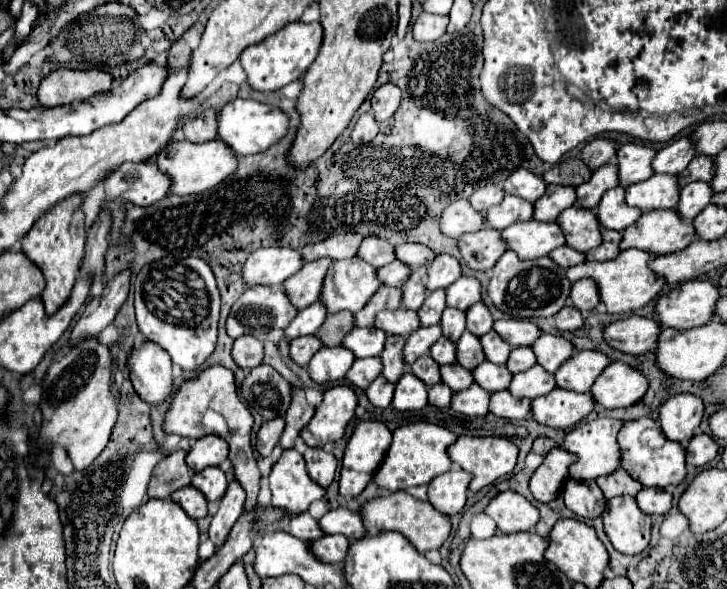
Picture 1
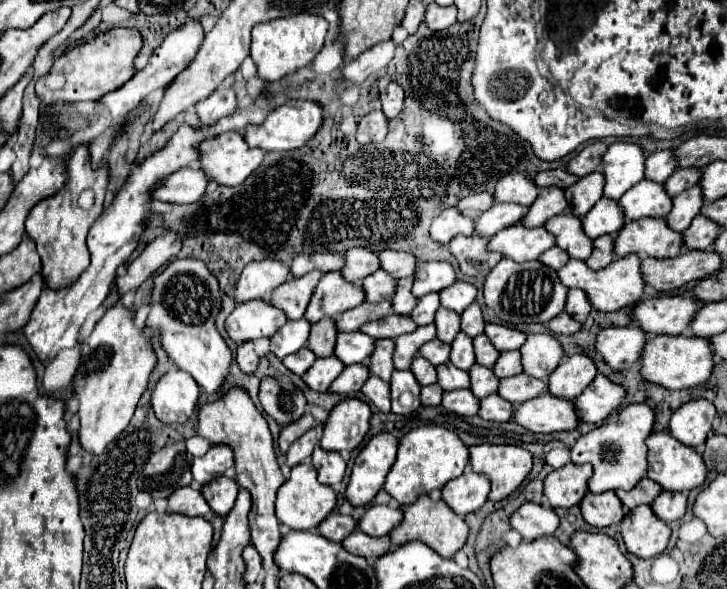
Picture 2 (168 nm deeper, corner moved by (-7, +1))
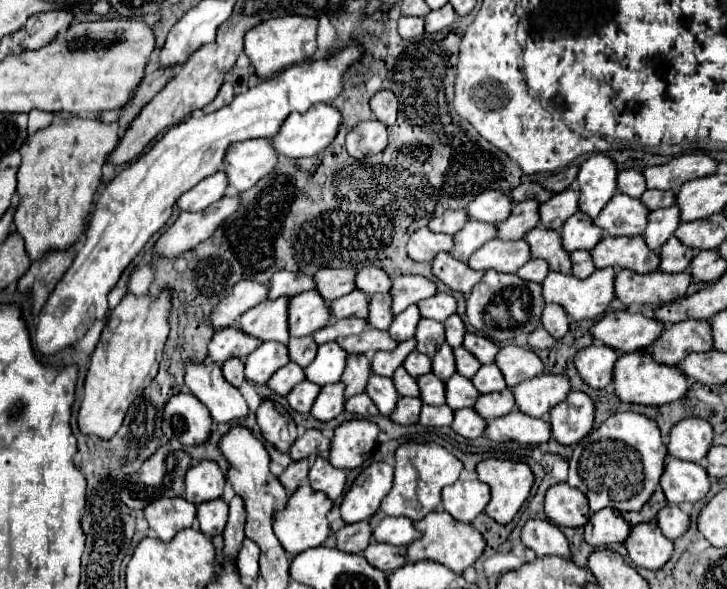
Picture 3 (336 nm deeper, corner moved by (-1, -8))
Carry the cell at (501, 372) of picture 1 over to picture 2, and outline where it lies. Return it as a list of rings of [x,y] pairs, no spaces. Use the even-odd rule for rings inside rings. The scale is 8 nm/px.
[[[473,364],[471,370],[469,370],[469,378],[471,378],[469,390],[479,400],[489,396],[489,394],[493,394],[497,390],[497,386],[499,386],[499,378],[493,374],[491,368],[485,368],[485,366]]]

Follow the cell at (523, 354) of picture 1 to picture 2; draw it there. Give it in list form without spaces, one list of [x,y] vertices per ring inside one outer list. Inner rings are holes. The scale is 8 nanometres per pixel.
[[[517,350],[501,352],[497,362],[495,362],[495,366],[493,366],[493,374],[497,378],[507,378],[507,376],[521,374],[521,358],[519,358]]]

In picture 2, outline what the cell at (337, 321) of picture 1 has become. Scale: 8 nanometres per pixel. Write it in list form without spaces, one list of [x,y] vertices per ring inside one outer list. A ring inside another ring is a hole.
[[[323,318],[321,322],[311,326],[307,348],[313,350],[313,354],[317,358],[329,356],[329,354],[333,354],[335,338],[337,338],[337,328],[333,326],[333,320],[331,318]]]

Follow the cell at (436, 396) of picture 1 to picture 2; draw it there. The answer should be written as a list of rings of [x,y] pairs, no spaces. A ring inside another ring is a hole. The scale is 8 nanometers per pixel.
[[[431,384],[431,386],[423,386],[421,388],[421,404],[423,406],[439,406],[441,404],[441,386]]]

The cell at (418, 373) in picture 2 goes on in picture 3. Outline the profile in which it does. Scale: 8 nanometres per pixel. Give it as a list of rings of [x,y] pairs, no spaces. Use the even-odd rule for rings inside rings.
[[[399,367],[393,375],[395,387],[399,395],[409,395],[409,397],[419,397],[419,385],[415,383],[415,377],[407,375],[407,371],[403,367]]]

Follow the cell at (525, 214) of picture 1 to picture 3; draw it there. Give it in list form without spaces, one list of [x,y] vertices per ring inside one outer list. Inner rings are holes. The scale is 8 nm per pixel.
[[[469,219],[465,227],[455,233],[455,247],[451,255],[459,261],[467,261],[483,243],[491,241],[497,237],[497,225],[491,223],[479,223],[475,219]]]

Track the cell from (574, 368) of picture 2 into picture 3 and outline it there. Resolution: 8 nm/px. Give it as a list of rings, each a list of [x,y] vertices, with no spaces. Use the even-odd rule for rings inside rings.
[[[543,373],[535,379],[523,381],[513,387],[515,401],[519,409],[531,417],[543,417],[551,413],[555,403],[561,403],[571,393],[571,381],[565,373],[551,375]]]

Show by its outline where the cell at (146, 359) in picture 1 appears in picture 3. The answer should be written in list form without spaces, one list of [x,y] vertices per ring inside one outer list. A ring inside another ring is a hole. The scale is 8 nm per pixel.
[[[191,393],[173,395],[163,407],[163,435],[179,439],[183,445],[197,445],[207,441],[211,433],[211,415]]]

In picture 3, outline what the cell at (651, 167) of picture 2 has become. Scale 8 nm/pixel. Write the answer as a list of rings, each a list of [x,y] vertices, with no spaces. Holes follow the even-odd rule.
[[[635,169],[621,171],[619,177],[617,177],[617,185],[619,185],[619,191],[621,193],[627,193],[631,197],[639,197],[647,189],[647,183],[643,179],[643,173],[641,171],[635,171]]]

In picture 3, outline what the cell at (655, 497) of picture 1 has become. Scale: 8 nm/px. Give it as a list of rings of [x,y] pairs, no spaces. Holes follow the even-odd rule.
[[[665,505],[657,515],[657,525],[667,539],[677,539],[689,529],[689,515],[677,505]]]

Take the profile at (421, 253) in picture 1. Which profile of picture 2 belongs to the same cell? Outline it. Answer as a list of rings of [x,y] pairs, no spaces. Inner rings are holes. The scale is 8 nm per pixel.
[[[383,250],[379,254],[379,264],[381,264],[381,268],[387,274],[391,274],[395,280],[399,280],[399,278],[413,276],[413,270],[417,266],[417,260],[415,258],[409,258],[409,254],[405,254],[405,252]]]

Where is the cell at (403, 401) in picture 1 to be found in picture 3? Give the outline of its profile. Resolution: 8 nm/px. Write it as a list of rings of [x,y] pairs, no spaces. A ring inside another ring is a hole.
[[[371,375],[367,385],[367,395],[371,395],[373,403],[385,417],[389,417],[391,411],[395,411],[395,403],[399,401],[399,393],[395,391],[395,383],[391,383],[391,377],[381,377],[381,375]]]

